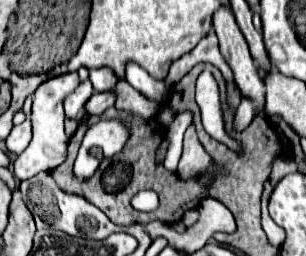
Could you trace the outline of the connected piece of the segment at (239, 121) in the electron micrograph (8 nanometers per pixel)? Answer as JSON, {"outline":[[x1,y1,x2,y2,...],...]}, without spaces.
{"outline":[[241,98,241,102,236,110,234,119,234,128,238,132,242,132,255,117,255,110,253,110,253,102,247,98]]}

